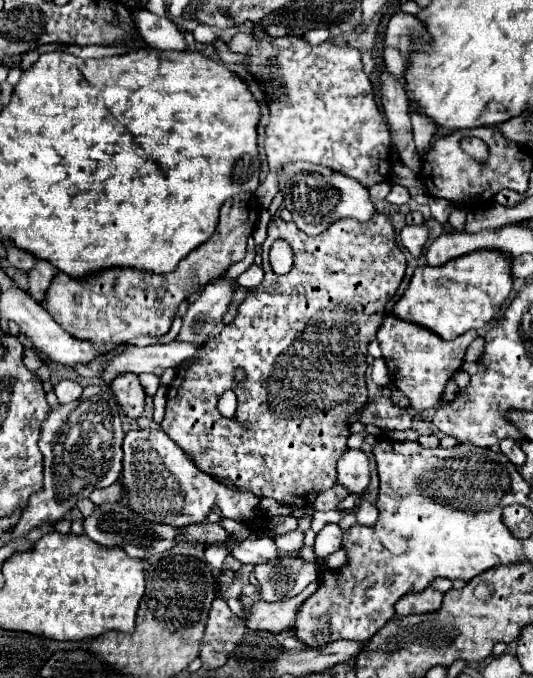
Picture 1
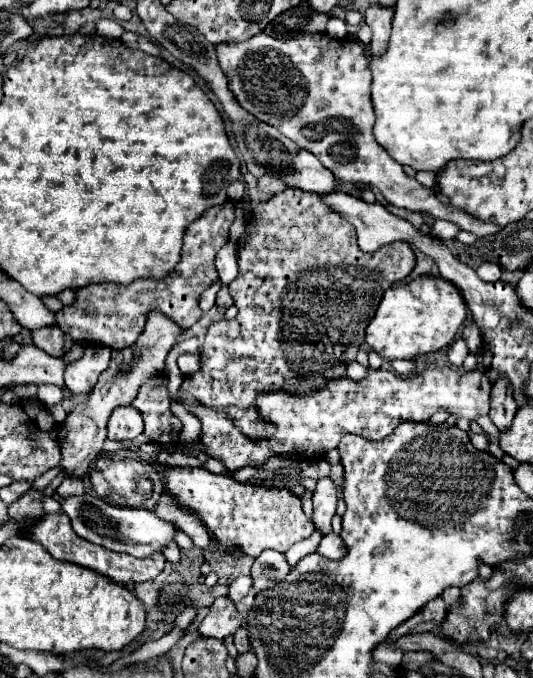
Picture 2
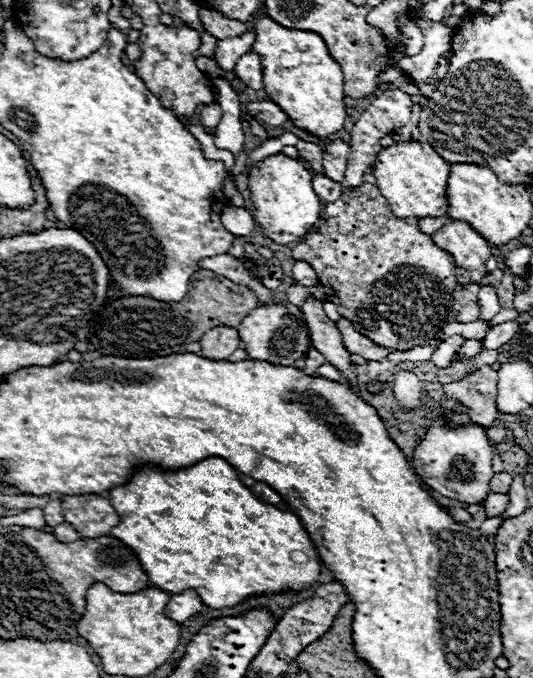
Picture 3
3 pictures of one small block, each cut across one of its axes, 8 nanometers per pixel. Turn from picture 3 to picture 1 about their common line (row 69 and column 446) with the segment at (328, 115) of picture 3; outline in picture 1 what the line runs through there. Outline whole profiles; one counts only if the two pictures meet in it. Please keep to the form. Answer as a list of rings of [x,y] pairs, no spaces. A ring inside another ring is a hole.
[[[480,250],[458,256],[448,264],[436,268],[416,268],[410,286],[396,302],[392,312],[402,320],[426,326],[444,340],[454,340],[468,330],[478,330],[486,326],[500,312],[512,288],[512,256],[500,250]]]

